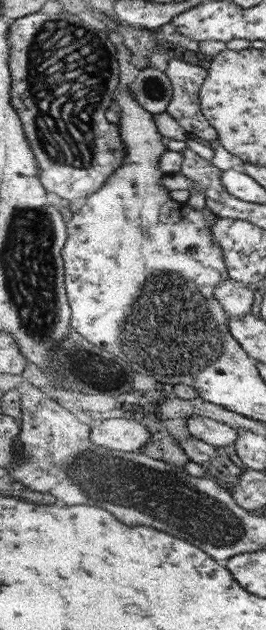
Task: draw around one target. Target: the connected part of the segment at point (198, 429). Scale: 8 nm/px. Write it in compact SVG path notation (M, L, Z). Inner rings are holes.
M191 416L186 422L189 434L195 439L221 448L236 445L238 434L235 428L201 416Z

